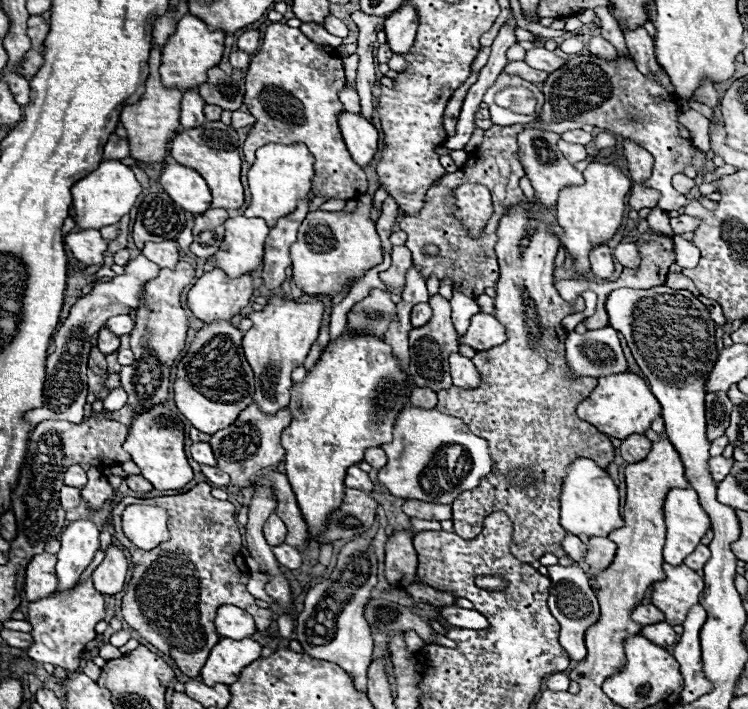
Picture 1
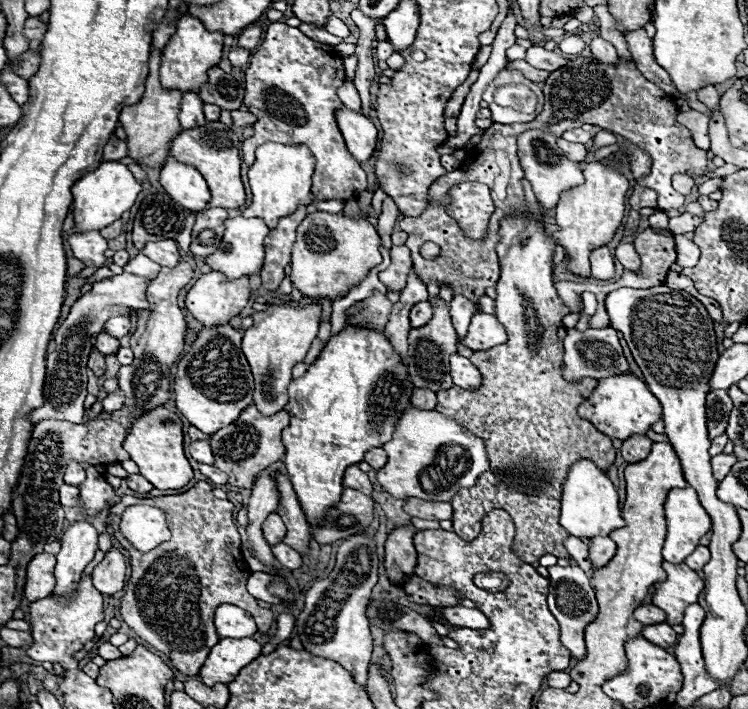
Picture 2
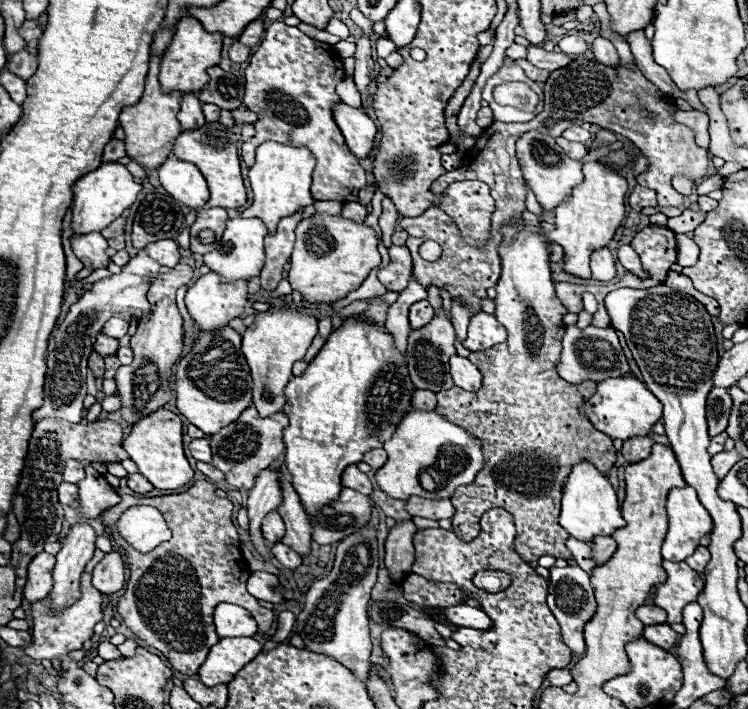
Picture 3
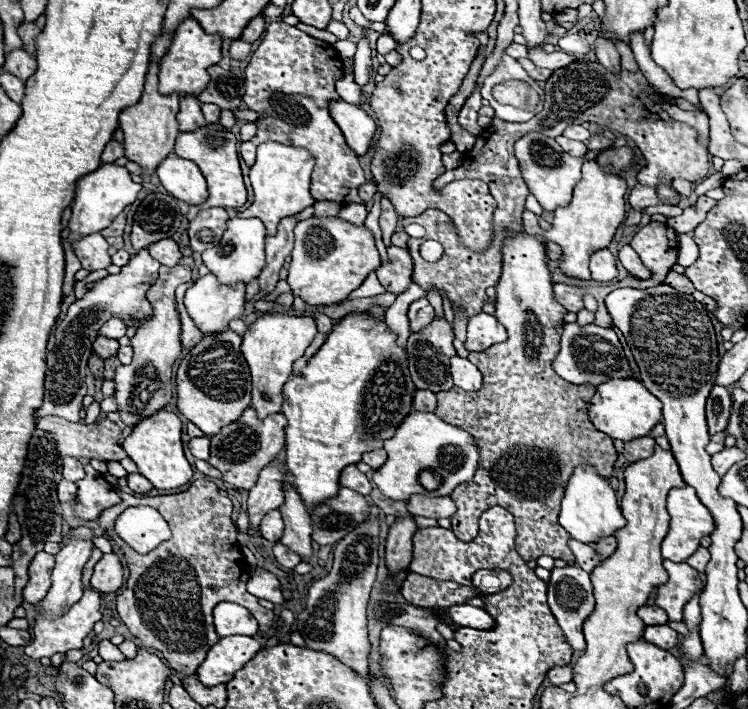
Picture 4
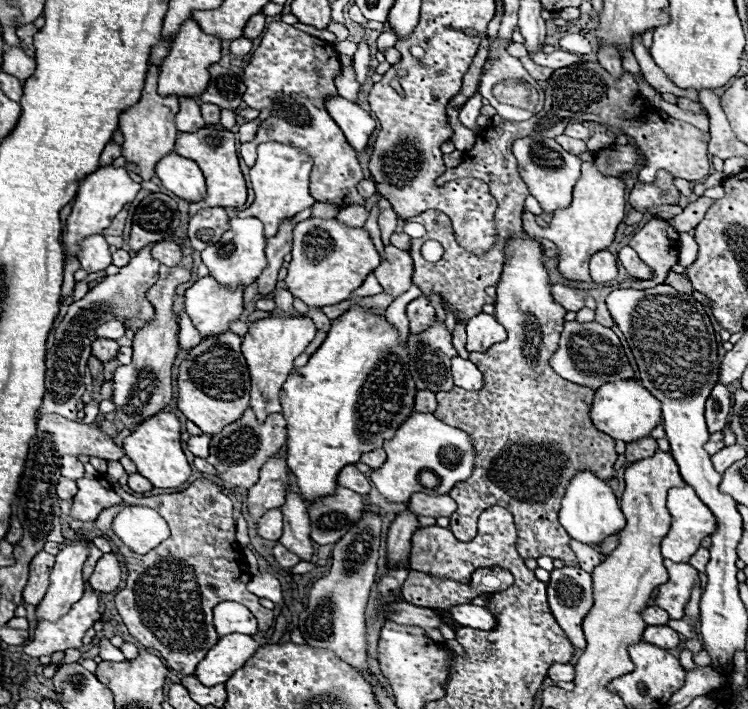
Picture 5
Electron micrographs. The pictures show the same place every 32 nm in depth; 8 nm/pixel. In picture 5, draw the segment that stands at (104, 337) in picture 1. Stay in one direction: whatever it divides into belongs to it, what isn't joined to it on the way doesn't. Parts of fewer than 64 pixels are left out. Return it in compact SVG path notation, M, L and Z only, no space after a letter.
M98 338L92 342L92 356L96 356L98 360L102 362L108 362L112 358L116 358L116 352L118 352L118 344L114 340L104 340L104 338Z

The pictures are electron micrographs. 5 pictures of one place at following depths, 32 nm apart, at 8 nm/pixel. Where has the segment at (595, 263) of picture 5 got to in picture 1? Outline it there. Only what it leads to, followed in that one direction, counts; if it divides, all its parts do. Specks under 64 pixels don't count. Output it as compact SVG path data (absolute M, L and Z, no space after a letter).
M606 244L596 246L590 252L590 264L592 264L592 274L596 278L610 278L614 272L614 258L610 254L610 248Z

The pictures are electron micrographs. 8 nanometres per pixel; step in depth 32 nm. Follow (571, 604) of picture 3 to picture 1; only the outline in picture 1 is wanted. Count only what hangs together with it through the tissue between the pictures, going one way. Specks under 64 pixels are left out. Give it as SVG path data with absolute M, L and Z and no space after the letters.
M548 566L548 574L550 574L550 596L548 596L548 606L550 612L554 614L554 618L560 622L560 644L564 646L564 650L570 654L572 660L580 662L586 658L586 646L584 646L584 632L598 620L600 616L600 608L598 608L598 600L596 594L590 586L590 580L586 576L586 572L578 566Z

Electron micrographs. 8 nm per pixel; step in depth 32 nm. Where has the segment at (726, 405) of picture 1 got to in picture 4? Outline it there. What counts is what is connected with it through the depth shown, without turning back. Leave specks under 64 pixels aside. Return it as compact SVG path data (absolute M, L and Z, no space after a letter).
M714 386L706 402L706 420L708 420L710 434L726 430L730 408L732 408L730 390L724 386Z

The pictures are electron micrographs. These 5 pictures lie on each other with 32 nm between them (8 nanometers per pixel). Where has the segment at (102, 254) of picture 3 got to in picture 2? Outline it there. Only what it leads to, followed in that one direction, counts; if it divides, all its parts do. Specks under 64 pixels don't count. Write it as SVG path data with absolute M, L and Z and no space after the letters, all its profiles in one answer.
M82 232L82 234L72 234L68 238L70 248L78 260L84 262L84 266L94 266L102 268L106 266L106 240L100 236L100 232Z

